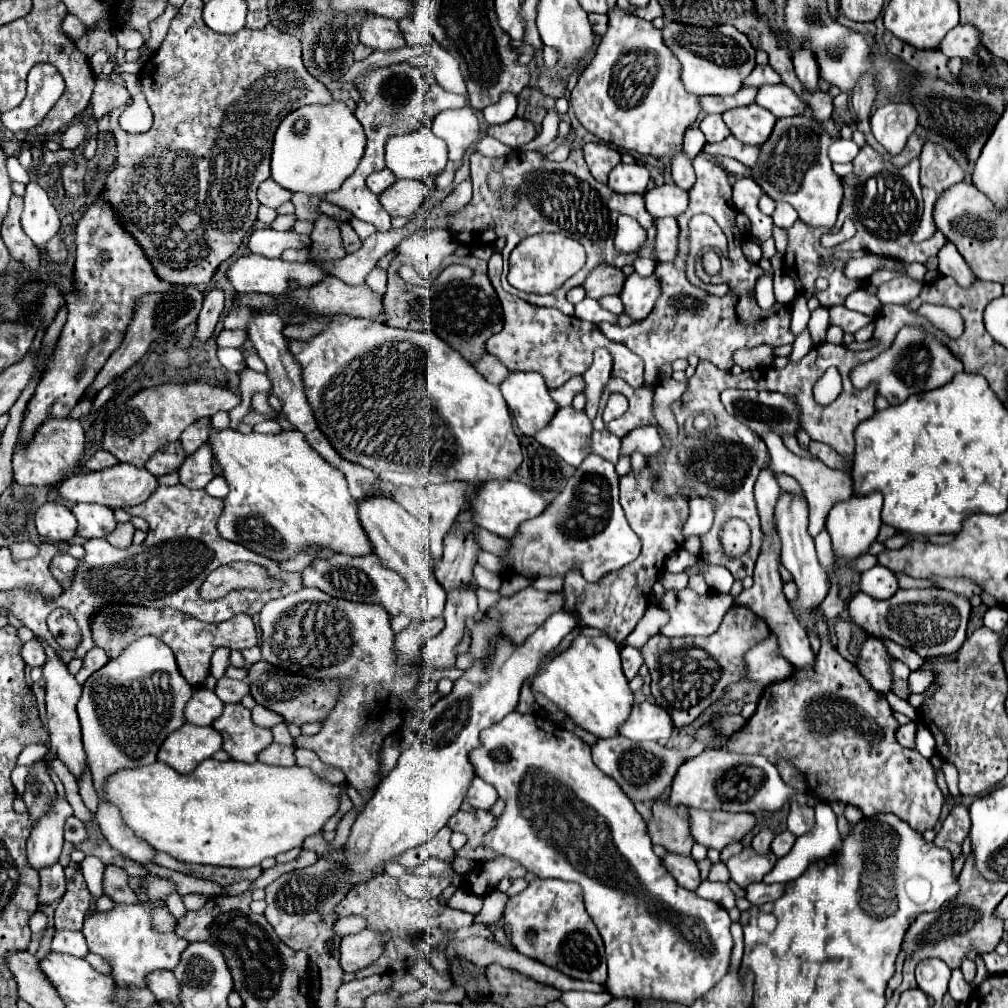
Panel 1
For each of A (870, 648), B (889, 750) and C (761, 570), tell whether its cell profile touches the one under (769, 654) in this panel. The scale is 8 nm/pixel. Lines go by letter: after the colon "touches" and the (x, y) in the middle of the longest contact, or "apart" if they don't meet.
A: apart
B: touches (780, 679)
C: touches (780, 651)

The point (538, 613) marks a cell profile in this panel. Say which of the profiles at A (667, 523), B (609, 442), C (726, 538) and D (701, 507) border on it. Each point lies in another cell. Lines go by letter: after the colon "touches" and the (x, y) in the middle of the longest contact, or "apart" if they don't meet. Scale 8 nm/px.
A: touches (564, 599)
B: apart
C: apart
D: apart

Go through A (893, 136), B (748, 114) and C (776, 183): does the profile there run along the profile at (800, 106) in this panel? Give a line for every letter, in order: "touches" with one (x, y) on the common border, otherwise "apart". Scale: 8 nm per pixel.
A: apart
B: touches (766, 109)
C: touches (789, 116)

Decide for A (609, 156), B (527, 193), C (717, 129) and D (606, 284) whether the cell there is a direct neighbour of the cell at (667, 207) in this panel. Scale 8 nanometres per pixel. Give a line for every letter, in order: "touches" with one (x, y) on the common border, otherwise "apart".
A: apart
B: touches (647, 209)
C: apart
D: apart

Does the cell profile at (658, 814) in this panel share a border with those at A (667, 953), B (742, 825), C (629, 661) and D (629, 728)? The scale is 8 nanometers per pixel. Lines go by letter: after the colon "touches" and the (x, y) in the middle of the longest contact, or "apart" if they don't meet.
A: touches (648, 834)
B: touches (690, 826)
C: apart
D: apart

